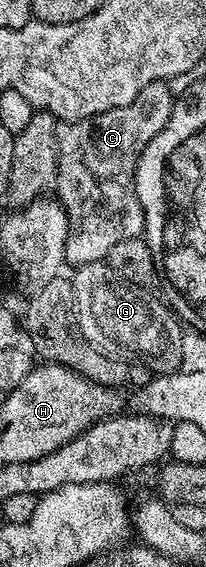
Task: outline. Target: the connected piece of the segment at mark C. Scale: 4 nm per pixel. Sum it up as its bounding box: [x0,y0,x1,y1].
[54,80,176,265]

